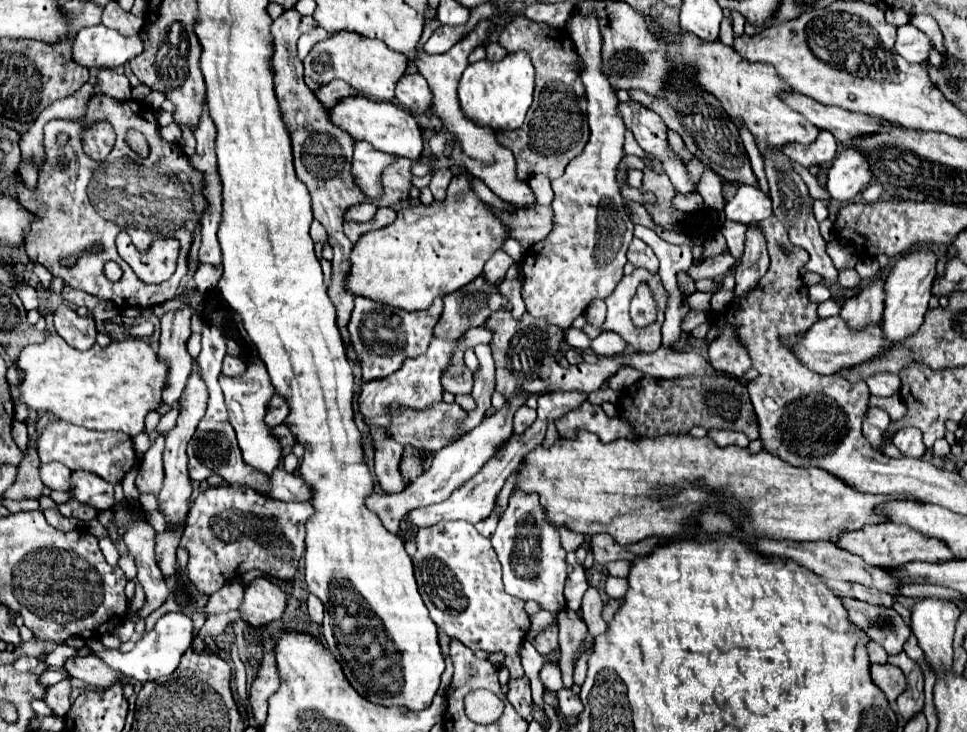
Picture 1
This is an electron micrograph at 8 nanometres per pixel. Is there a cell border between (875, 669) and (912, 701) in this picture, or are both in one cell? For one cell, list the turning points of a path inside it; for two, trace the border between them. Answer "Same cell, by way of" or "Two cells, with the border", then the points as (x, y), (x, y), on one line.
Two cells, with the border (887, 662), (892, 663), (892, 665), (897, 665), (904, 672), (907, 681), (906, 690), (896, 699), (894, 705)

